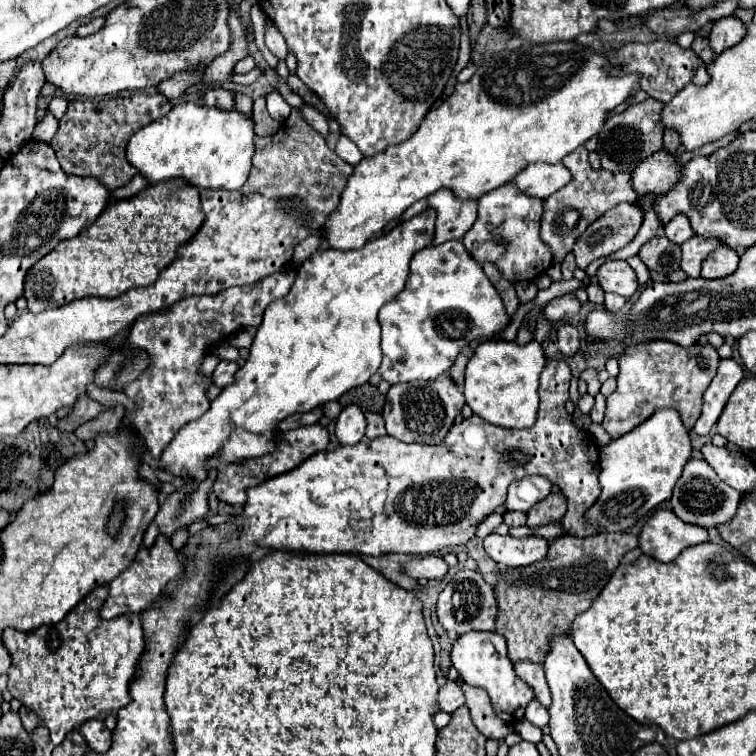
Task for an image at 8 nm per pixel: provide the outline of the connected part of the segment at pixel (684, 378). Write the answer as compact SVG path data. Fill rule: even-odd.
M650 340L648 344L634 344L628 346L626 352L620 356L620 374L618 374L618 388L606 398L606 416L604 416L604 430L612 438L620 438L634 430L638 424L648 420L656 410L674 408L680 412L680 418L688 430L692 430L694 422L702 412L702 394L710 386L712 378L716 376L716 368L720 356L714 346L710 344L692 344L692 348L680 348L680 344L672 344L670 340Z

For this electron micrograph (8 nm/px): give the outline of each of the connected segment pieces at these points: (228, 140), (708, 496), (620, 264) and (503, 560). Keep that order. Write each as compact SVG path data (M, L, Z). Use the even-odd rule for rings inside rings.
M182 102L176 104L166 116L160 120L154 120L152 124L140 128L128 142L126 146L126 156L128 162L148 178L148 182L158 182L158 180L168 180L168 178L186 178L198 188L214 188L214 190L238 190L250 172L252 166L252 156L254 156L254 118L252 114L244 114L236 108L224 112L220 108L212 106L200 106L194 102Z
M700 458L688 460L680 480L674 486L674 494L670 498L672 510L680 520L702 526L702 528L718 528L718 526L730 522L736 516L740 502L742 502L742 494L736 492L732 486L724 484L724 480L720 480L720 476L716 476L714 468Z
M608 260L598 270L598 280L604 292L614 292L624 298L630 298L638 290L636 272L626 260Z
M490 534L484 538L484 550L494 562L516 568L542 560L548 552L548 542L536 536L514 538L514 536Z

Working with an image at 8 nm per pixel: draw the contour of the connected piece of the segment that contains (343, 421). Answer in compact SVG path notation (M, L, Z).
M356 404L346 406L336 420L336 438L340 440L340 444L354 446L362 440L364 432L366 432L366 420L362 410Z

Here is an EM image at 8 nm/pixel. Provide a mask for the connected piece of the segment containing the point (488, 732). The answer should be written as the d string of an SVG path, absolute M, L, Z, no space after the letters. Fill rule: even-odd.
M464 682L462 690L466 696L466 706L470 708L474 726L486 738L504 740L504 736L508 736L512 732L512 728L508 724L504 724L504 720L498 720L498 716L494 714L494 708L490 704L490 696L484 692L484 688L476 688L476 686L470 686Z

